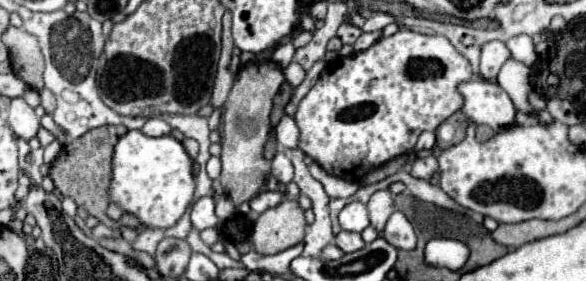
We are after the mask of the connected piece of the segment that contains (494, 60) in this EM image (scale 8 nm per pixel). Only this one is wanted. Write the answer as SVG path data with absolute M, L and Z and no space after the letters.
M503 41L485 43L481 47L481 77L493 81L509 57L511 53Z

